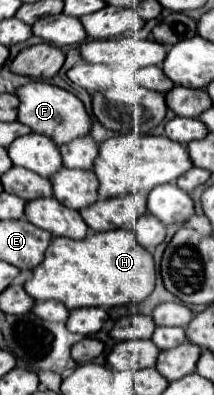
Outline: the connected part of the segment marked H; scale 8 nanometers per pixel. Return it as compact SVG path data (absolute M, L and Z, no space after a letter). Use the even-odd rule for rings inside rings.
M112 229L90 233L80 241L54 237L46 249L44 261L32 271L32 279L24 289L36 301L62 301L68 309L78 307L116 307L142 303L156 283L156 267L152 255L138 243L130 229Z

